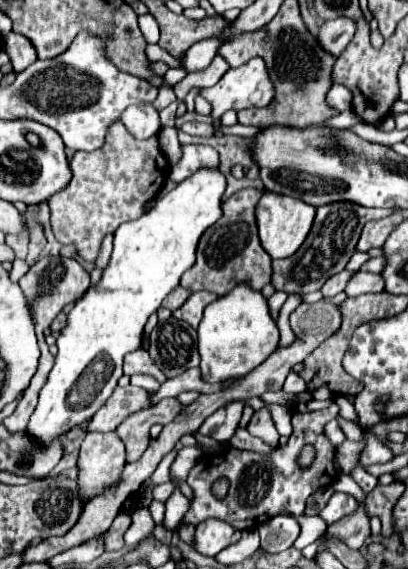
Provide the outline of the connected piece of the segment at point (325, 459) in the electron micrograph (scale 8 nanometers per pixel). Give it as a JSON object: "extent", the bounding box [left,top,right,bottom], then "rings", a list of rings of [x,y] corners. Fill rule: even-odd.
{"extent":[182,400,338,530],"rings":[[[310,400],[308,404],[298,404],[294,410],[302,410],[302,414],[296,414],[296,416],[302,416],[302,420],[292,422],[294,432],[288,444],[278,446],[272,454],[258,454],[258,452],[230,448],[216,456],[202,456],[188,474],[188,486],[194,492],[194,502],[190,504],[182,522],[196,526],[202,520],[218,518],[232,524],[236,530],[254,530],[258,528],[258,524],[264,524],[266,520],[282,512],[302,516],[308,496],[316,488],[332,484],[336,480],[334,446],[326,438],[324,426],[336,418],[338,406],[334,400],[328,400],[328,402]],[[306,444],[314,446],[316,456],[308,468],[300,468],[296,460],[300,456],[300,450]],[[220,478],[226,478],[230,482],[226,498],[216,498],[212,494],[212,484]]]}

